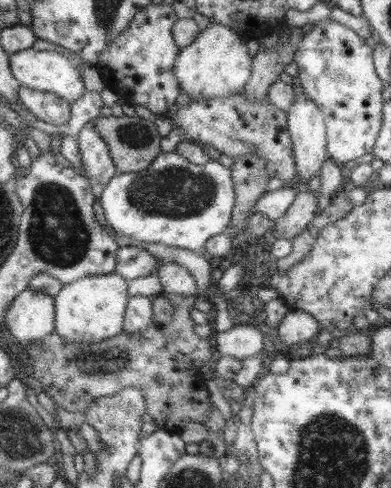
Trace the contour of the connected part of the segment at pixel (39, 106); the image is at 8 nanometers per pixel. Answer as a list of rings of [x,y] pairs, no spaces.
[[[22,86],[19,98],[23,108],[33,113],[37,119],[54,125],[64,125],[70,119],[71,104],[53,93]]]

